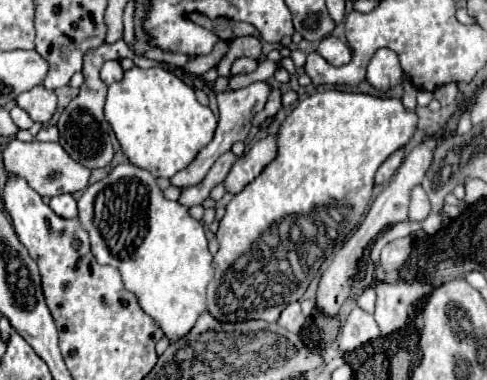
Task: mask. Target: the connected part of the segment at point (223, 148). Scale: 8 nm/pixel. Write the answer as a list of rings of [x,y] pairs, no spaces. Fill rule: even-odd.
[[[254,82],[246,88],[240,88],[240,90],[228,90],[228,92],[216,92],[216,100],[218,100],[218,108],[220,108],[220,118],[218,118],[218,128],[216,128],[216,134],[214,134],[214,140],[204,148],[200,150],[200,154],[196,156],[196,160],[180,170],[178,174],[174,174],[170,178],[170,184],[176,186],[176,188],[188,188],[188,186],[196,186],[204,176],[206,172],[210,170],[210,166],[216,162],[216,158],[224,152],[228,152],[232,148],[234,142],[240,142],[240,140],[246,140],[248,136],[248,130],[252,126],[252,118],[256,112],[260,112],[266,104],[266,98],[270,94],[270,88],[266,82]]]

